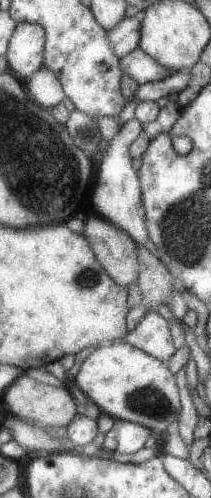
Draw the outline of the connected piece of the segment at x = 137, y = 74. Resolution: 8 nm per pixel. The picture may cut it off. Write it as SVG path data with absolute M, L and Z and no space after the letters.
M139 46L119 58L120 66L126 76L130 76L139 85L156 82L171 76L170 72L160 66L154 58L150 58Z

